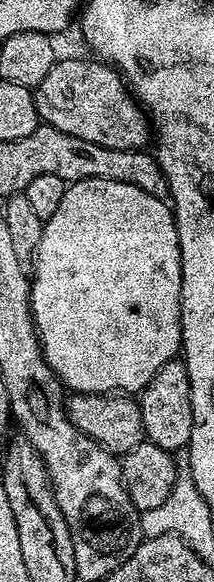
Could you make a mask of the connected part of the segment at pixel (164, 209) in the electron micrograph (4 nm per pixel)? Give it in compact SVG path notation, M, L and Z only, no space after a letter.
M84 179L67 184L64 199L60 199L60 208L52 215L52 219L44 222L40 243L34 252L30 314L44 359L67 390L76 393L117 394L121 391L126 395L137 394L150 382L152 375L164 367L164 363L179 356L182 347L182 260L173 208L163 198L140 191L140 187L132 187L132 183L116 183L116 179Z

